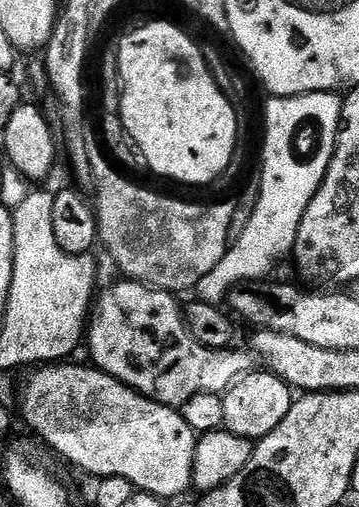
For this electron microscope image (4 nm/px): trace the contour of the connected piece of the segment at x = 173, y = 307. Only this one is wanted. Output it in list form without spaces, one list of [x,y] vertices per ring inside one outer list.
[[[121,279],[111,286],[98,300],[87,329],[87,347],[91,351],[90,359],[94,366],[121,383],[127,384],[145,398],[154,399],[167,407],[179,409],[193,396],[199,393],[223,393],[243,374],[250,374],[256,366],[256,356],[250,351],[233,351],[228,347],[215,349],[200,342],[199,338],[187,326],[182,309],[172,292],[137,280]]]

